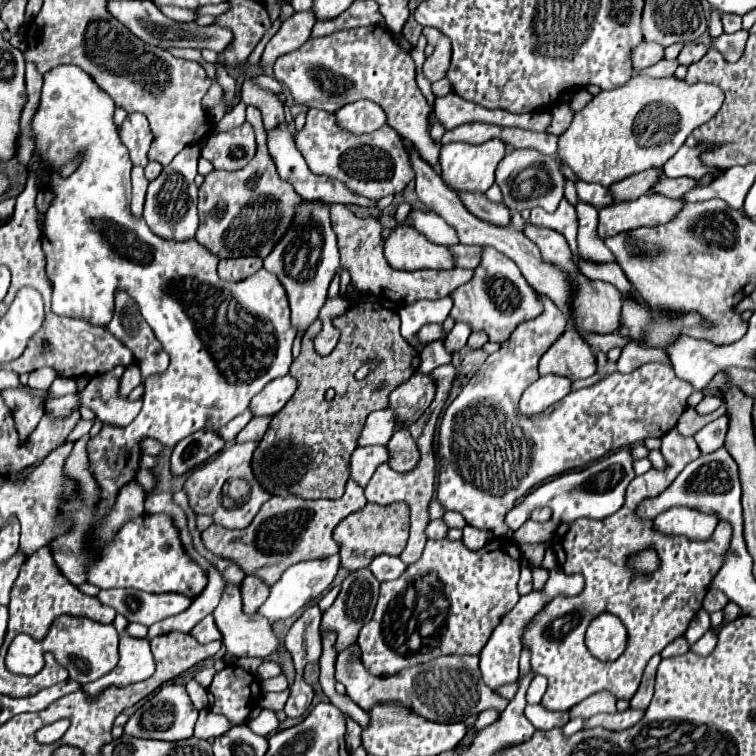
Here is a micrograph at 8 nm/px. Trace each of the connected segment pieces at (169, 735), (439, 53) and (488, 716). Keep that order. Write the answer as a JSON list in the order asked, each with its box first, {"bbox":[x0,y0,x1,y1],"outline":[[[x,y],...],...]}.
[{"bbox":[124,684,198,742],"outline":[[[164,684],[160,690],[156,690],[126,722],[124,726],[124,734],[128,736],[136,736],[136,738],[156,738],[156,740],[168,740],[168,742],[176,742],[176,740],[186,740],[192,736],[194,732],[194,724],[196,724],[198,712],[194,708],[194,704],[190,702],[190,696],[186,692],[184,686],[180,684]]]},{"bbox":[422,27,450,82],"outline":[[[424,27],[422,32],[428,38],[428,44],[434,47],[434,54],[426,58],[424,62],[424,76],[430,82],[442,80],[446,76],[446,70],[450,68],[450,40],[433,27]]]},{"bbox":[476,708,500,730],"outline":[[[494,708],[484,710],[484,712],[478,716],[478,720],[476,720],[476,728],[478,728],[478,730],[482,730],[482,728],[490,726],[492,722],[496,722],[496,720],[498,720],[498,716],[500,716],[500,712],[498,712],[498,710],[494,710]]]}]

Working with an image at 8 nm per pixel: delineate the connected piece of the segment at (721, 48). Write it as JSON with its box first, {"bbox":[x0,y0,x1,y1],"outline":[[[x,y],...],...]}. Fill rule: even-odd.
{"bbox":[712,30,748,62],"outline":[[[740,30],[736,34],[722,34],[716,42],[712,40],[712,46],[724,56],[726,62],[736,62],[744,52],[746,40],[748,40],[748,32]]]}

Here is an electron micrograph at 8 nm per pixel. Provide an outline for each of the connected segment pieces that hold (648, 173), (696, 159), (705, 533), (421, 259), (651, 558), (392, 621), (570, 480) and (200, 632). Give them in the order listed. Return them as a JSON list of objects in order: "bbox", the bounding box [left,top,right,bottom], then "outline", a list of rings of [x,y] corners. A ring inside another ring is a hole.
[{"bbox":[610,168,662,200],"outline":[[[662,168],[658,170],[644,170],[642,174],[632,174],[630,178],[624,178],[622,182],[616,182],[610,186],[614,200],[636,200],[642,194],[646,194],[652,184],[662,176]]]},{"bbox":[664,144,724,182],"outline":[[[684,144],[684,146],[664,164],[664,174],[666,174],[668,178],[686,176],[686,178],[692,178],[692,180],[696,180],[696,182],[700,182],[704,174],[710,174],[710,176],[714,176],[714,180],[716,180],[718,176],[724,174],[724,170],[714,170],[714,168],[702,164],[700,156],[702,156],[704,150],[708,150],[708,146],[698,144],[696,148],[688,148],[688,146]]]},{"bbox":[654,506,718,540],"outline":[[[672,506],[670,510],[656,516],[654,526],[662,534],[688,536],[694,540],[708,540],[718,524],[712,514],[702,514],[700,510],[688,506]]]},{"bbox":[384,226,454,270],"outline":[[[398,226],[384,242],[384,254],[396,270],[450,270],[454,268],[454,254],[448,248],[430,242],[412,226]]]},{"bbox":[628,550,658,574],"outline":[[[646,550],[646,552],[640,552],[636,556],[632,556],[628,560],[628,566],[642,572],[642,574],[650,574],[658,568],[658,556],[654,550]]]},{"bbox":[358,538,520,676],"outline":[[[494,538],[486,546],[472,552],[462,546],[462,540],[428,540],[418,562],[410,564],[400,578],[382,582],[374,618],[362,626],[358,636],[362,662],[372,674],[390,676],[438,654],[480,654],[500,618],[520,599],[516,592],[520,550],[508,538]]]},{"bbox":[506,448,636,530],"outline":[[[622,448],[622,450],[602,458],[598,462],[590,464],[584,470],[560,474],[560,476],[552,478],[550,482],[544,482],[534,492],[530,492],[524,498],[524,502],[516,504],[514,510],[506,516],[506,524],[512,530],[518,530],[530,518],[530,512],[534,508],[540,508],[540,506],[548,506],[548,508],[554,510],[552,518],[554,518],[556,524],[572,522],[572,520],[582,518],[582,516],[586,516],[586,518],[606,518],[606,516],[610,516],[610,514],[614,514],[622,508],[626,486],[636,478],[632,464],[634,464],[634,460],[632,460],[630,448]]]},{"bbox":[190,616,222,644],"outline":[[[206,616],[190,634],[192,634],[200,644],[208,644],[208,642],[212,642],[212,640],[220,640],[220,638],[222,638],[222,634],[218,632],[216,622],[214,622],[212,616]]]}]

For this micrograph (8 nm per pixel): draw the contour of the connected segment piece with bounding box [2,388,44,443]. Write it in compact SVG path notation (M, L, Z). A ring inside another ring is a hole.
M26 388L2 390L4 402L14 414L15 426L20 442L24 442L38 425L44 414L44 402L30 394Z

